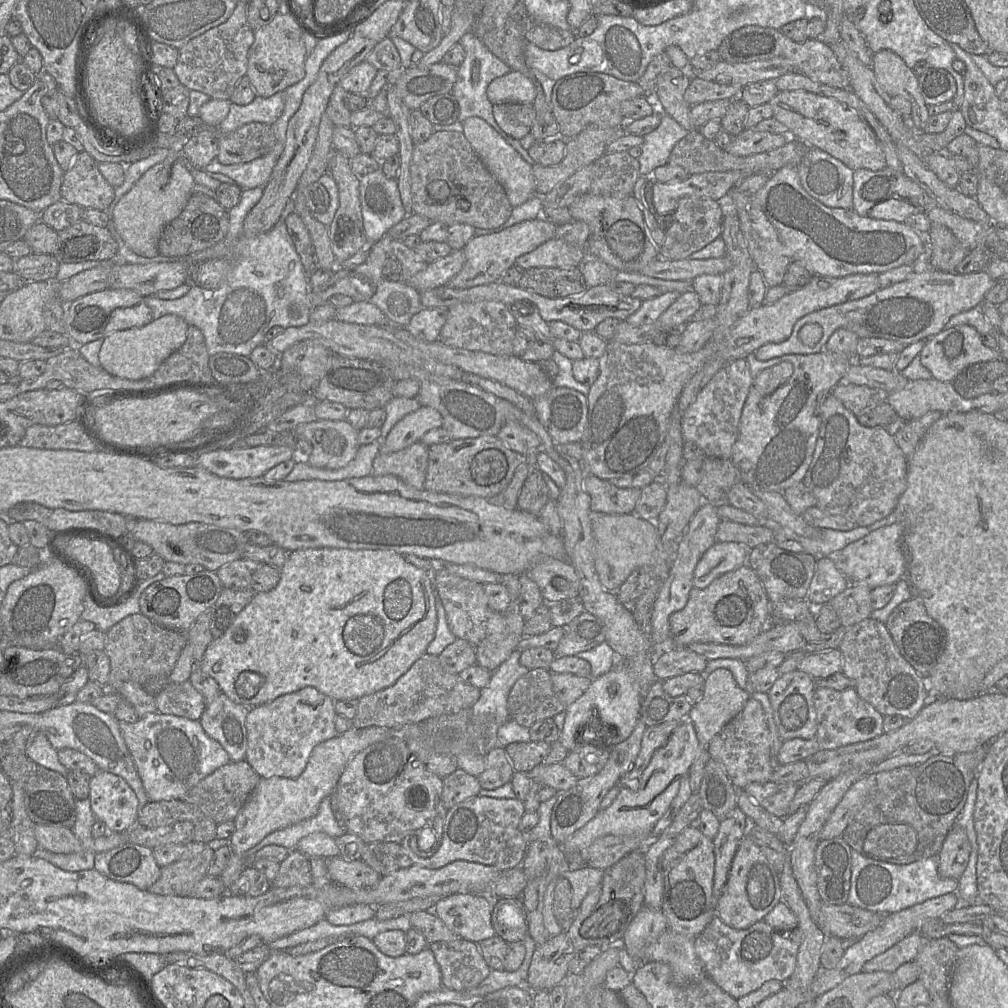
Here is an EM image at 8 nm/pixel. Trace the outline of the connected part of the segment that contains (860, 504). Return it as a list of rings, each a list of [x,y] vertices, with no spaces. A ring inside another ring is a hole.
[[[832,393],[820,404],[821,425],[803,483],[823,512],[867,527],[889,516],[906,488],[907,457],[882,426],[865,427]]]

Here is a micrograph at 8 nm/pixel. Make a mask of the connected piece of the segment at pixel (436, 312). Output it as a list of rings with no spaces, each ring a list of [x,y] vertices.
[[[424,307],[416,313],[405,328],[416,338],[434,342],[439,335],[448,317],[448,308]]]

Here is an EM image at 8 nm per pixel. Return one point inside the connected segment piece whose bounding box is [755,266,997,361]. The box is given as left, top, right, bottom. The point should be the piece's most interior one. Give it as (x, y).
(919, 307)

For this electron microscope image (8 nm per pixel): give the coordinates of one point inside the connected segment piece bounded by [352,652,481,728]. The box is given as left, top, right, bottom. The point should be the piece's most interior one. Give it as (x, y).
(426, 690)

